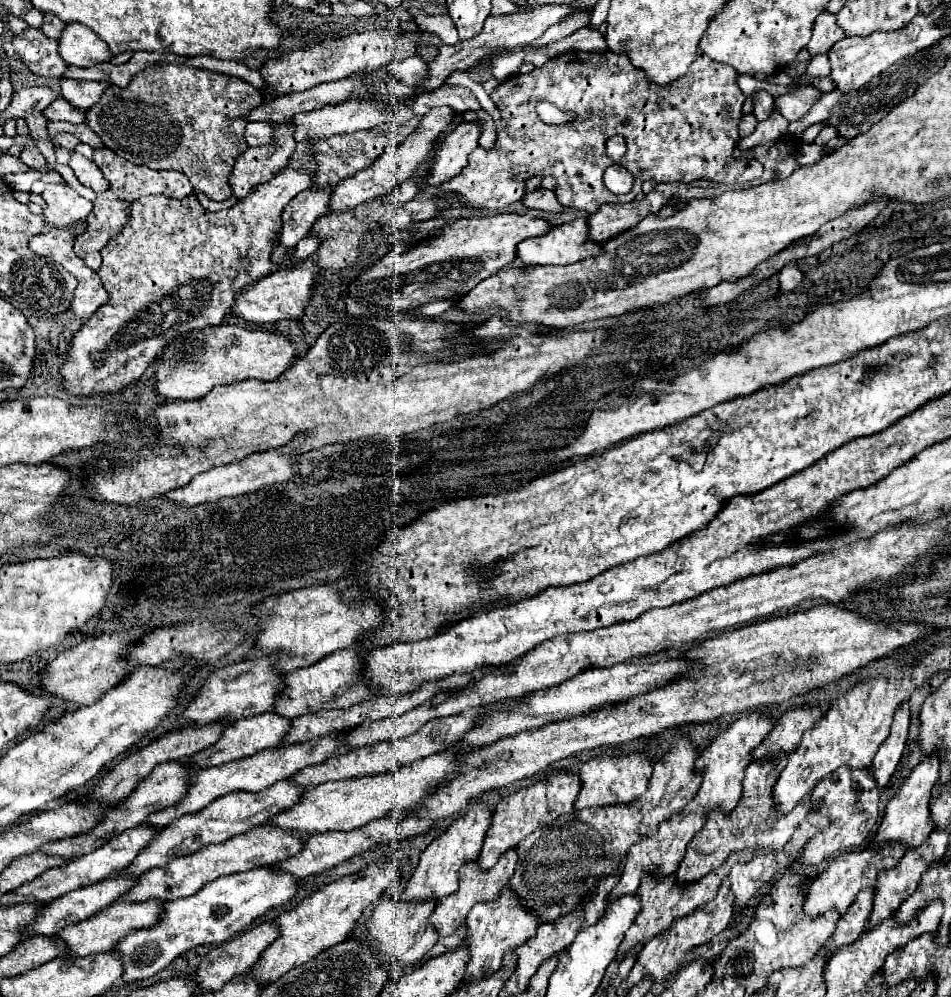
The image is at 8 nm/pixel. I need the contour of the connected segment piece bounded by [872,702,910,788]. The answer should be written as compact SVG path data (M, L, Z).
M904 702L898 712L894 714L894 722L892 722L892 732L886 738L886 742L880 746L874 764L872 764L872 774L878 782L880 788L884 788L890 780L890 776L894 774L900 756L904 752L906 746L906 738L908 738L908 726L910 726L910 708L908 702Z

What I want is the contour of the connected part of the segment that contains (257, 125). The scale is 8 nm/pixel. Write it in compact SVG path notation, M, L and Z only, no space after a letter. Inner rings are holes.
M250 122L250 124L246 124L244 138L246 138L248 146L268 146L274 140L272 124L268 124L268 122Z

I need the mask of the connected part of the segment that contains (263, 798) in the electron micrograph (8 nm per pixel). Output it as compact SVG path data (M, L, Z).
M280 780L278 784L272 784L270 788L250 794L250 792L234 792L234 794L226 794L218 800L214 800L212 804L208 804L206 808L202 808L200 812L194 814L186 814L182 818L176 818L174 822L170 822L140 854L138 860L134 860L134 864L130 864L130 868L124 868L120 874L122 876L140 876L152 868L164 866L170 860L178 858L178 856L186 856L192 854L204 846L210 844L220 844L236 834L242 834L254 826L260 826L264 822L268 822L272 816L276 816L278 812L290 808L292 804L298 802L300 794L304 792L302 786L294 786L290 780Z

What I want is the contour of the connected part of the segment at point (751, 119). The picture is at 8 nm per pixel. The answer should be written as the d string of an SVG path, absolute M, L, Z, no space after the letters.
M744 114L742 120L740 120L740 124L738 124L738 134L740 134L740 138L750 136L750 134L754 132L756 124L758 124L758 120L756 120L754 114Z

